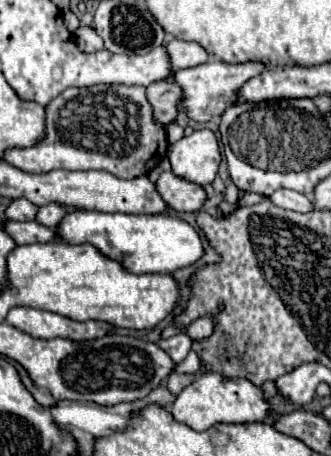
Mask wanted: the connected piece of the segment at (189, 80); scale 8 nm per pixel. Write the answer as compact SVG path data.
M212 58L200 66L194 68L186 68L186 70L176 70L172 78L172 82L180 84L184 90L184 100L182 106L188 110L188 116L198 120L198 122L208 122L214 116L224 114L226 108L230 108L232 104L236 104L238 96L240 96L240 88L252 78L258 76L260 72L266 70L266 64L262 62L240 62L240 64L228 64L222 62L218 58Z

